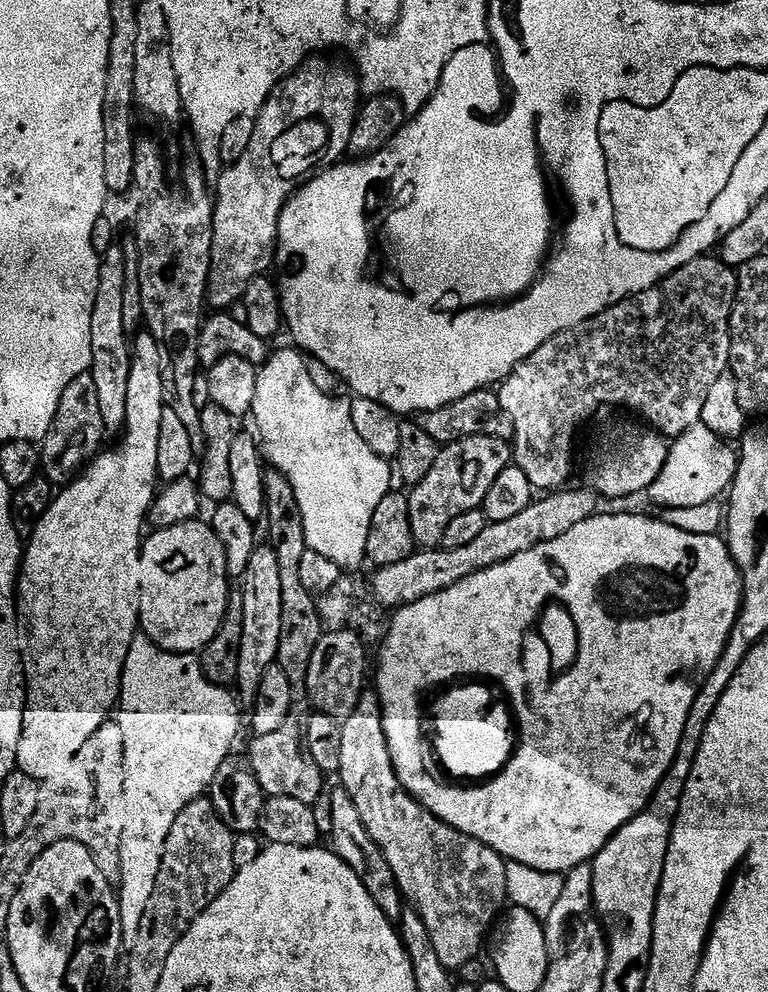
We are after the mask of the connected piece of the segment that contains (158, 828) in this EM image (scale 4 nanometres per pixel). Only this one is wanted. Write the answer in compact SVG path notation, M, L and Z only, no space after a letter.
M143 634L137 635L135 642L130 646L130 654L124 663L124 673L120 679L120 699L118 701L118 716L120 712L118 726L124 732L124 777L126 778L126 830L122 830L122 868L118 881L118 899L120 901L120 913L122 914L125 945L131 946L138 942L138 934L142 930L142 922L146 918L150 898L154 898L154 888L158 886L158 876L162 870L164 851L170 838L170 832L174 830L174 822L182 814L182 810L186 810L186 806L190 806L190 802L201 799L211 789L222 762L226 762L233 755L232 747L235 746L236 735L240 732L240 712L236 709L235 698L228 692L231 691L227 687L213 684L204 675L203 663L195 655L164 652Z

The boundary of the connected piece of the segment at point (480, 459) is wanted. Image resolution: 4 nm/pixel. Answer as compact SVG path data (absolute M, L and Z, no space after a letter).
M468 436L465 440L443 445L430 474L413 487L408 496L410 526L417 545L424 550L443 545L446 526L450 526L458 514L480 508L486 494L490 494L490 486L494 486L494 478L509 468L513 460L513 445L493 436Z

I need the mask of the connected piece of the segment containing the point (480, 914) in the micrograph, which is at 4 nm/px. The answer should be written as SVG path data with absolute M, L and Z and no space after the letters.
M368 690L360 698L359 709L349 720L343 721L339 783L347 789L352 801L358 806L364 825L382 850L401 893L411 901L426 922L434 950L438 950L438 958L449 970L458 970L466 966L470 958L481 955L484 935L487 934L492 919L501 915L500 907L508 900L506 861L490 846L442 822L404 789L394 770L394 762L388 749L388 733L384 730L381 712L377 693Z

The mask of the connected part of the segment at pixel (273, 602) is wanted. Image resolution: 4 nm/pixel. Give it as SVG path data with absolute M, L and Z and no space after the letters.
M256 547L243 584L244 625L242 646L238 650L238 688L252 698L259 692L260 680L268 667L277 663L276 655L282 638L282 570L279 569L275 547Z

